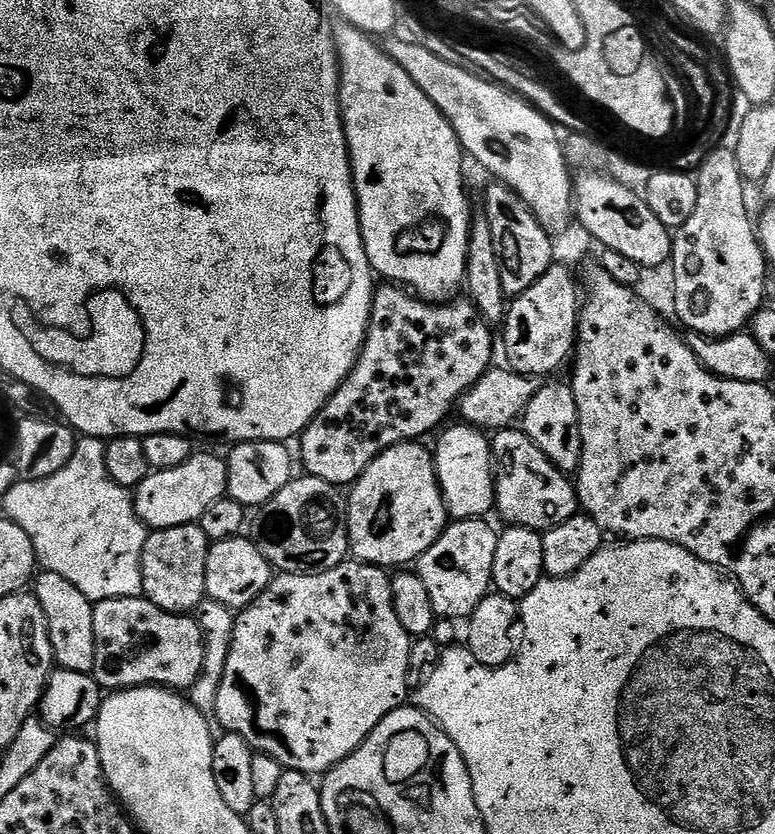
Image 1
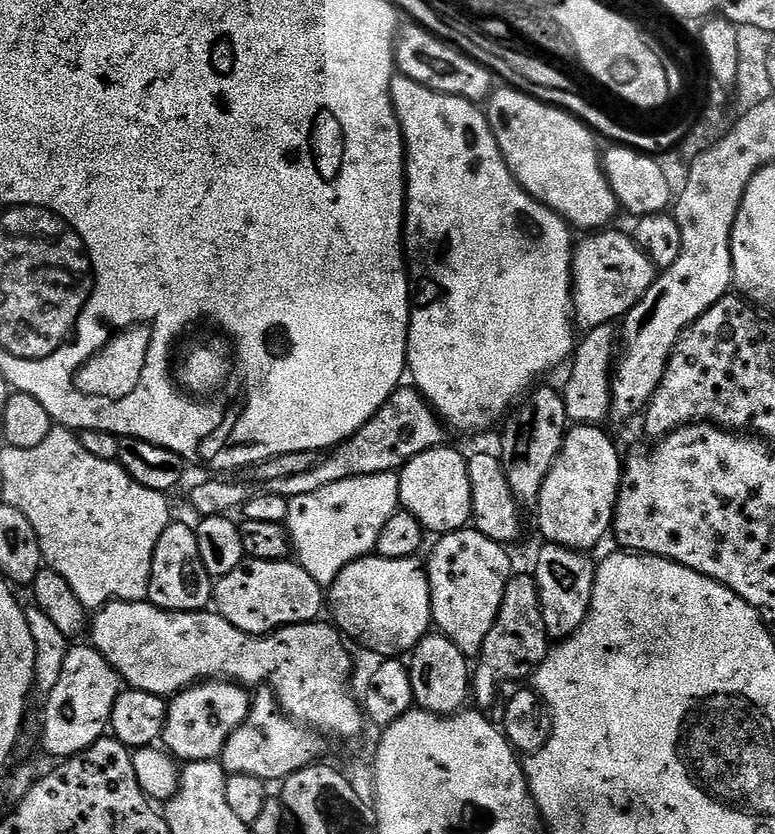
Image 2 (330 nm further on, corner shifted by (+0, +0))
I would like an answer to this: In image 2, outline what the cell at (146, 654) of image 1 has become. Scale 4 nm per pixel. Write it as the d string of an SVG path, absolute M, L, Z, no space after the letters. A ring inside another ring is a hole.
M206 680L193 684L168 700L163 747L180 762L219 760L230 734L234 734L234 730L246 722L251 705L249 689L239 682Z

